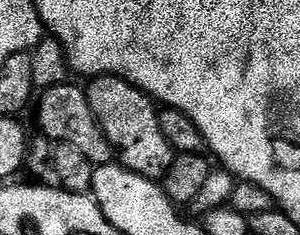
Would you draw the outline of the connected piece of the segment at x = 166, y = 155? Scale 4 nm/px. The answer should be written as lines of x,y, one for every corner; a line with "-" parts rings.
96,76
89,83
91,84
84,88
88,106
92,106
92,114
113,146
117,163
146,179
161,181
172,166
176,149
162,133
158,121
160,112
155,101
119,76

